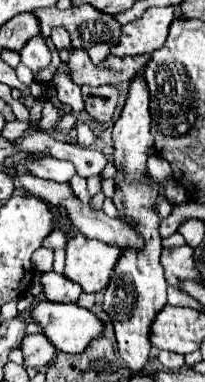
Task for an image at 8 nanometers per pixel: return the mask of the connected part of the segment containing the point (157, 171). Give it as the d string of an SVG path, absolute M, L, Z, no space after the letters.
M153 154L149 158L149 164L147 166L149 166L149 174L155 176L155 180L161 180L161 184L165 184L171 178L171 166L169 166L169 162L163 160L157 154Z

